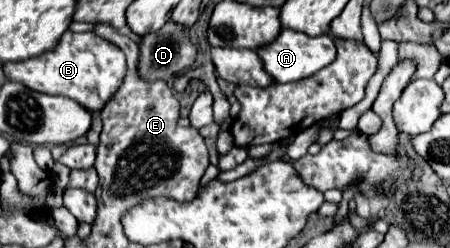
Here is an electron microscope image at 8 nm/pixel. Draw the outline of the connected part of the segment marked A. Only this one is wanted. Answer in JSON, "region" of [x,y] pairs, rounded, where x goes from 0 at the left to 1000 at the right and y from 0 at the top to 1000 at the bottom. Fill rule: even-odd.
{"region":[[[627,117],[622,141],[604,173],[596,173],[596,190],[578,190],[578,198],[569,198],[569,214],[578,222],[587,286],[596,286],[596,302],[604,302],[609,327],[618,327],[618,335],[680,319],[747,238],[747,190],[742,190],[742,165],[733,141],[684,149],[684,141],[658,133],[649,117]]]}

